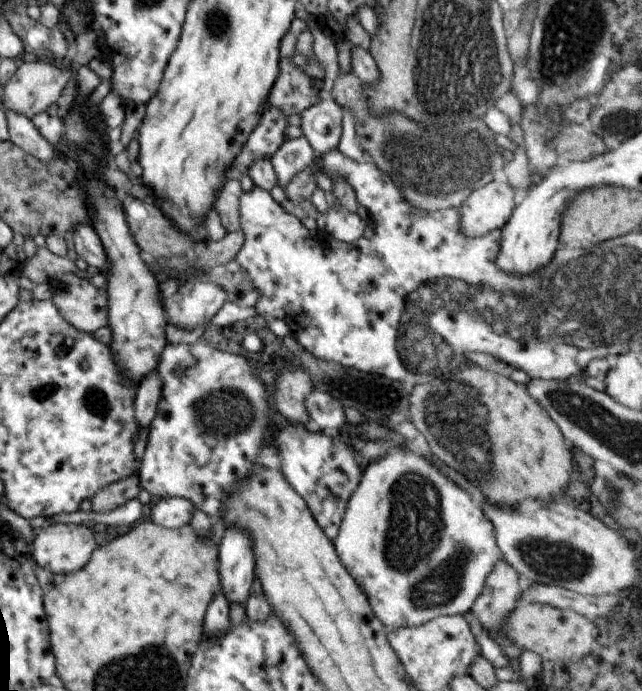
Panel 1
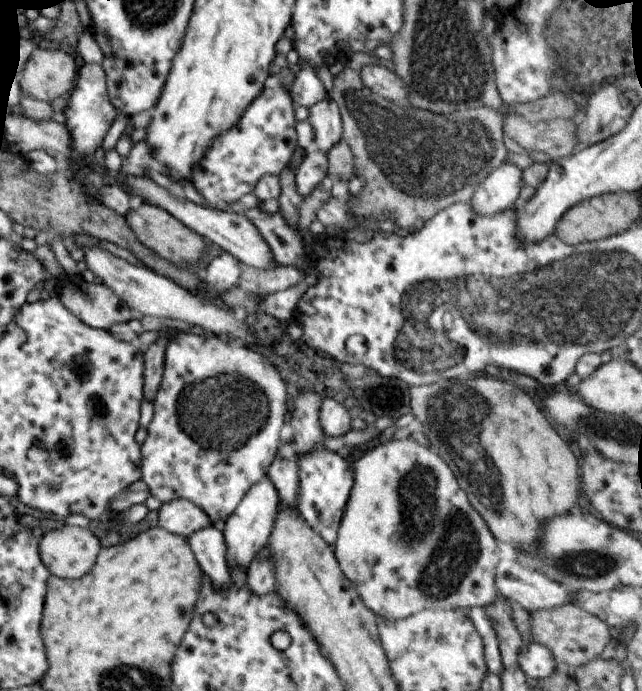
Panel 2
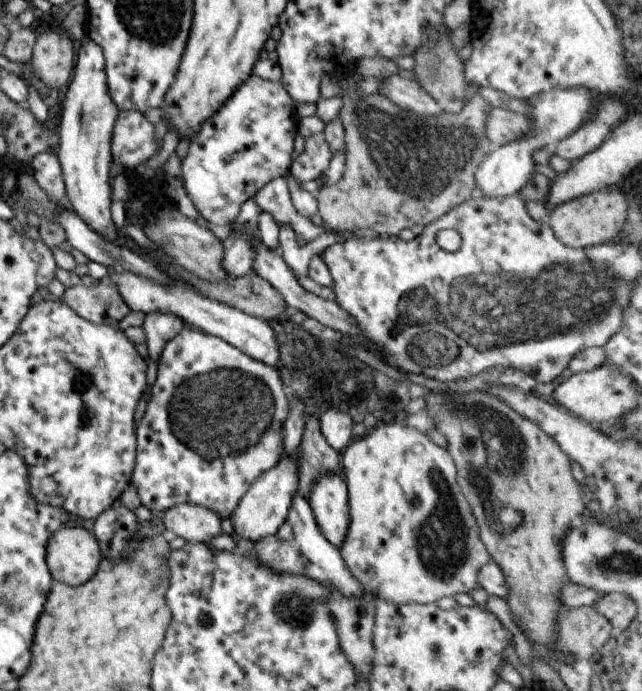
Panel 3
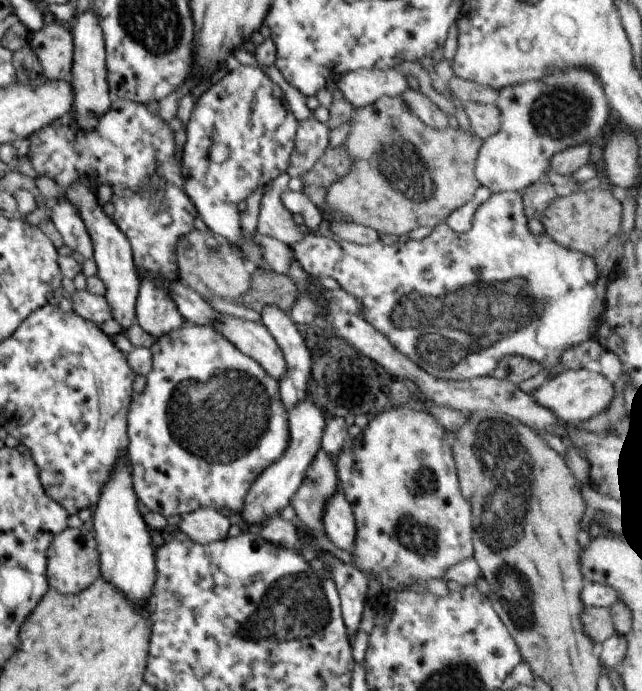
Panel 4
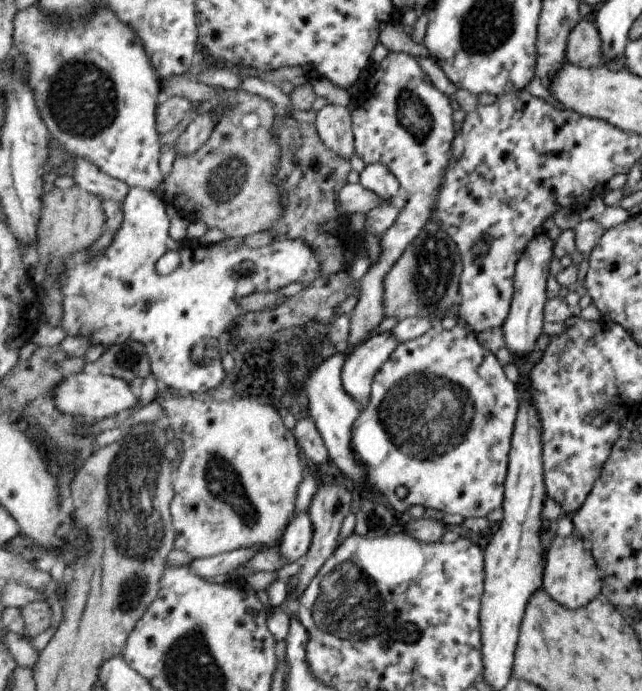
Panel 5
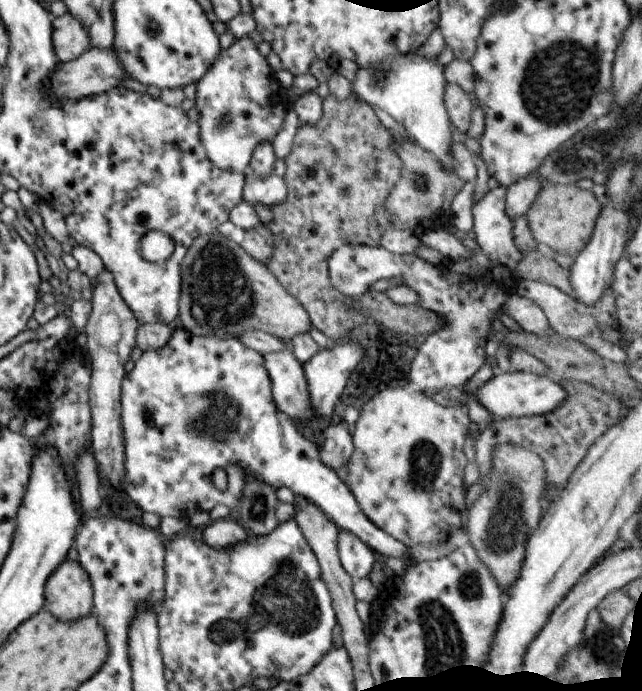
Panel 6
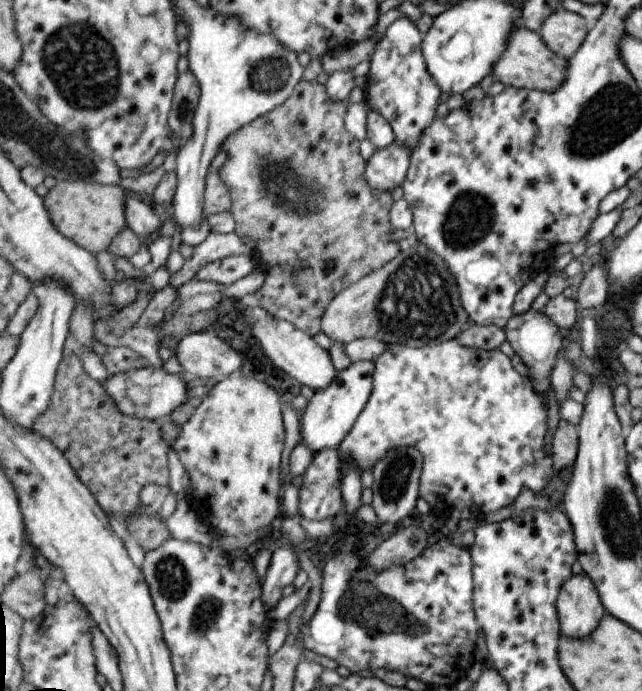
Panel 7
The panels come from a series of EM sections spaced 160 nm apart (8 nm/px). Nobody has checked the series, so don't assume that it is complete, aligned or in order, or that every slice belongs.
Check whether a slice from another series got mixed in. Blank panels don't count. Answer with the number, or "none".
none

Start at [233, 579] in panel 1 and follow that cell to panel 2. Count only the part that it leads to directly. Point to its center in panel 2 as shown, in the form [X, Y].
[246, 531]

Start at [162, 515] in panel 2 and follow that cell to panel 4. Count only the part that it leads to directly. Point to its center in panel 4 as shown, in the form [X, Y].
[205, 526]

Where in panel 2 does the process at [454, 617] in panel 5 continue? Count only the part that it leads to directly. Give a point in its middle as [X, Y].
[230, 679]

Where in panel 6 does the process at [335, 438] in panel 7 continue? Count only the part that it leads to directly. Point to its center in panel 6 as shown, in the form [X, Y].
[286, 374]

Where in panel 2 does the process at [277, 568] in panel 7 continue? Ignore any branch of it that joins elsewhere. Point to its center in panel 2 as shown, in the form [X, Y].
[325, 481]

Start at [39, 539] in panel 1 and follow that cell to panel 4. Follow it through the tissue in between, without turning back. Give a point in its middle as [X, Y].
[73, 559]

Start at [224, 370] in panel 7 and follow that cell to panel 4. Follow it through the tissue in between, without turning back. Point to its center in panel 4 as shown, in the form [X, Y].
[457, 303]

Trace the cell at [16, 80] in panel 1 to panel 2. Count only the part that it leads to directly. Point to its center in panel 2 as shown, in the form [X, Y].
[48, 75]

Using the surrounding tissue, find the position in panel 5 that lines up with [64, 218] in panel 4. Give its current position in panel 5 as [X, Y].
[577, 218]

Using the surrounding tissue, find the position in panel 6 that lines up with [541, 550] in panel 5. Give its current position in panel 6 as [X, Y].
[100, 550]

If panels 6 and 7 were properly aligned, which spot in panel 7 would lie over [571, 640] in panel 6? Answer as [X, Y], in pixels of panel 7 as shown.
[70, 640]

